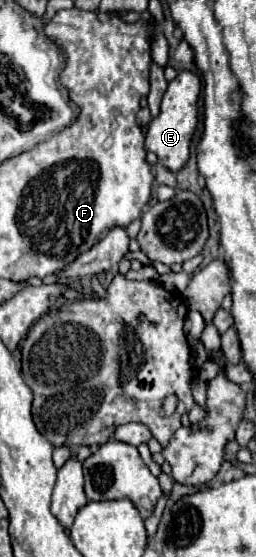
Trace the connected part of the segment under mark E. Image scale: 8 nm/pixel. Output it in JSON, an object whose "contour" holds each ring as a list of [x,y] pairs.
{"contour":[[[181,70],[169,82],[169,88],[167,88],[167,92],[163,96],[163,104],[161,104],[161,114],[157,116],[157,120],[153,120],[149,124],[145,148],[155,152],[159,156],[159,160],[173,172],[179,170],[189,160],[191,142],[193,142],[197,124],[199,124],[199,94],[201,94],[199,76],[191,70]]]}

